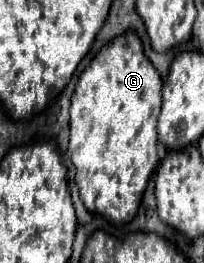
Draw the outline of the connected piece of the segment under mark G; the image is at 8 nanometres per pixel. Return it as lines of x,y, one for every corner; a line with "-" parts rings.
136,33
116,37
92,59
82,71
70,105
70,147
68,155
76,167
76,185
80,199
90,213
98,213
114,225
122,225
134,219
146,185
158,165
158,133
156,117
160,115
160,89
162,77
152,69
152,63
142,51

